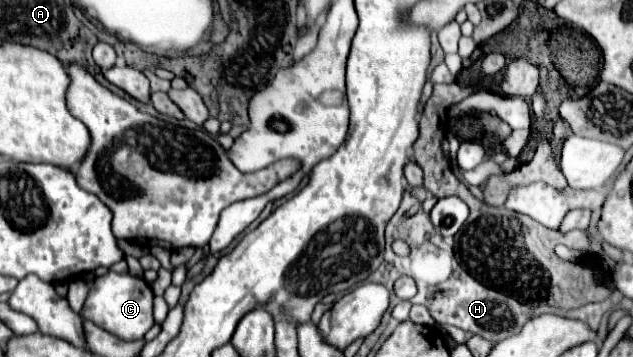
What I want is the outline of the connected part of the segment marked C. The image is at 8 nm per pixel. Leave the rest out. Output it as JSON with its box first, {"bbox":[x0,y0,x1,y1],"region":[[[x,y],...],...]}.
{"bbox":[81,270,155,340],"region":[[[109,270],[107,274],[95,278],[95,284],[85,300],[81,314],[121,340],[143,340],[145,332],[155,324],[153,298],[155,296],[145,280],[135,278],[131,274],[117,274]]]}

